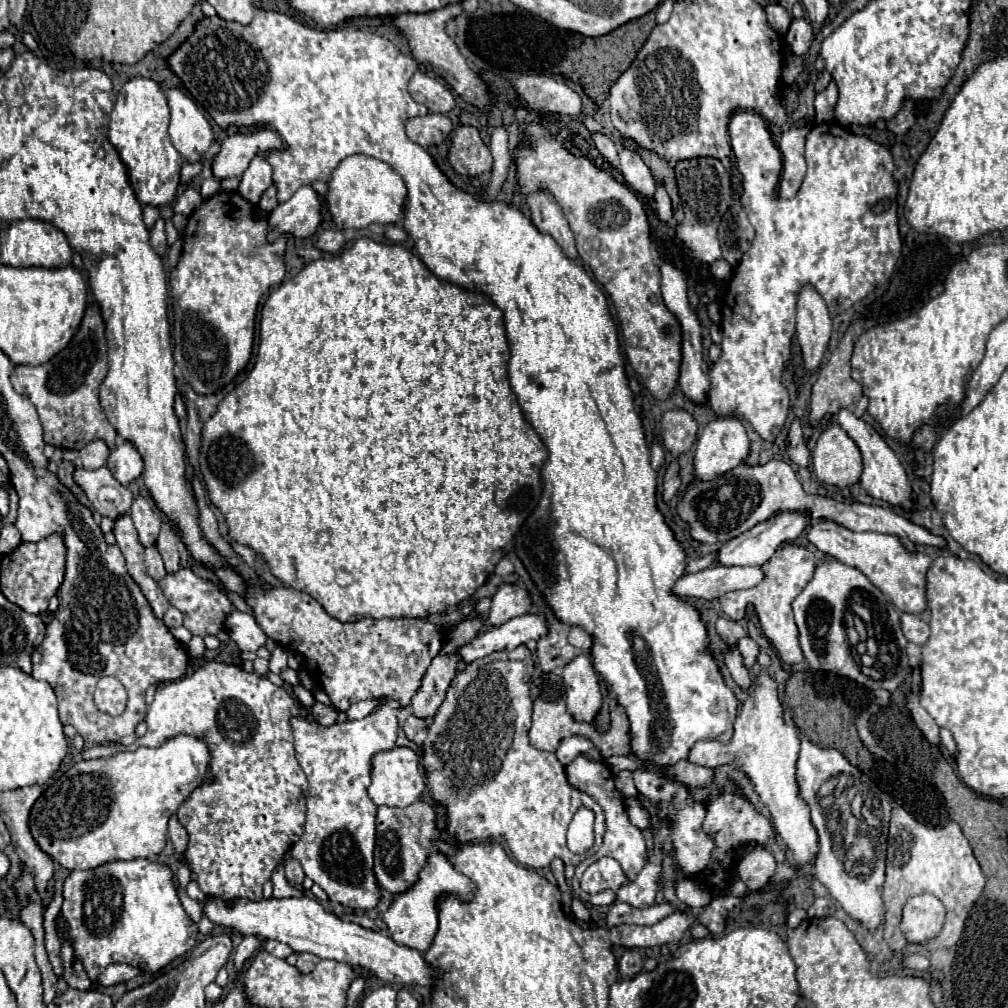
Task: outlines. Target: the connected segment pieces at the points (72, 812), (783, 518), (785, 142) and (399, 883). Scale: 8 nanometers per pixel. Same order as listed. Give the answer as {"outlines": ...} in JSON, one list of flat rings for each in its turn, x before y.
{"outlines":[[[188,734,168,738,158,748,140,746,134,752,118,752,110,758,80,760,54,780,36,800,30,814,30,830,38,846,68,870,88,870,112,860,156,858,166,846,170,816,188,800,192,790,210,784,210,748,204,740]],[[808,510,784,512,778,516,772,516,770,520,760,522,754,528,750,528,748,532,740,534,738,538,732,538,730,542,726,542,718,552,718,560,722,566,760,566,774,556,774,552,780,548,782,542,796,540,802,532,808,530,810,524,812,524,812,516]],[[788,128,780,142,778,148,784,158,782,166,782,178,780,178,780,196,782,198,792,198,804,176,806,176,806,160,804,160,804,144,810,128]],[[420,800,410,804,408,808,380,806,376,820,378,820,378,828,376,828,374,872,378,878,378,886,392,894,400,894,418,880,418,872,426,864,428,854,436,850,432,842,436,834,434,808]]]}

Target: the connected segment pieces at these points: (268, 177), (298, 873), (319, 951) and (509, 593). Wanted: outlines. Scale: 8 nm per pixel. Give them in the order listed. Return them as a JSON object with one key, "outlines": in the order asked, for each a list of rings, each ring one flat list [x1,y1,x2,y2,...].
{"outlines":[[[256,156,248,170,242,174,238,194,250,200,252,204,258,204,262,192,272,184,272,166,264,156]],[[292,858,292,860,286,864,286,878,288,878,288,882,290,882,292,886,298,886,298,884,302,884,304,876,306,876,306,874,304,874,304,870,302,870,302,864]],[[300,896,300,898,268,898,260,902,250,900,236,900,232,906,228,906,222,900,208,900,204,906,206,916,220,926,232,928,236,934,248,936,256,934,262,940,274,938,278,942,288,944,294,952,310,952,318,958,328,958,336,962,344,962,348,966,360,966,370,970,376,978,388,984,404,984,404,986,434,986,436,970,424,960,424,954,396,944,390,936,384,936,380,932,362,928,360,924,340,920,332,912,324,910,324,906,312,898,312,896]],[[500,584,494,598,492,598,492,608,490,608,490,624,500,626,516,616,524,616,530,610,530,596,520,584]]]}

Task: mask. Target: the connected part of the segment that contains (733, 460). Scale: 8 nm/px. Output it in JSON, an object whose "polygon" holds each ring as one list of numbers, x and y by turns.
{"polygon":[[718,418,710,422,704,432,698,436,696,452,694,452,694,478,696,480,716,480,724,476,724,472,740,466,750,452,750,440,746,436,746,428,738,418]]}

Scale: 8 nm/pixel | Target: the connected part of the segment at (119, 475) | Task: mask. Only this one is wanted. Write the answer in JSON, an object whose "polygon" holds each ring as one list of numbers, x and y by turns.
{"polygon":[[122,440,110,452,106,466,110,468,110,472,114,474,114,478,120,484,128,486,134,478,138,478,142,474,144,462,142,462,142,456,138,454,136,446,130,440]]}

